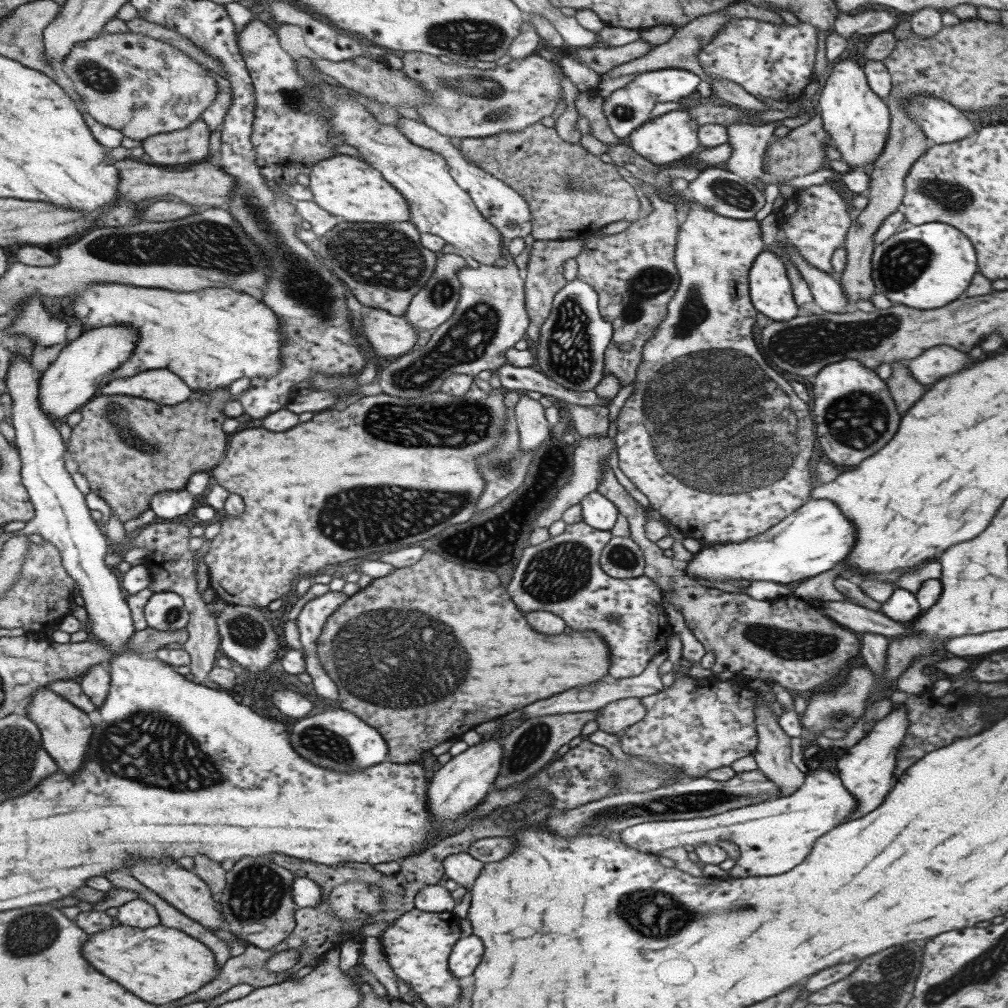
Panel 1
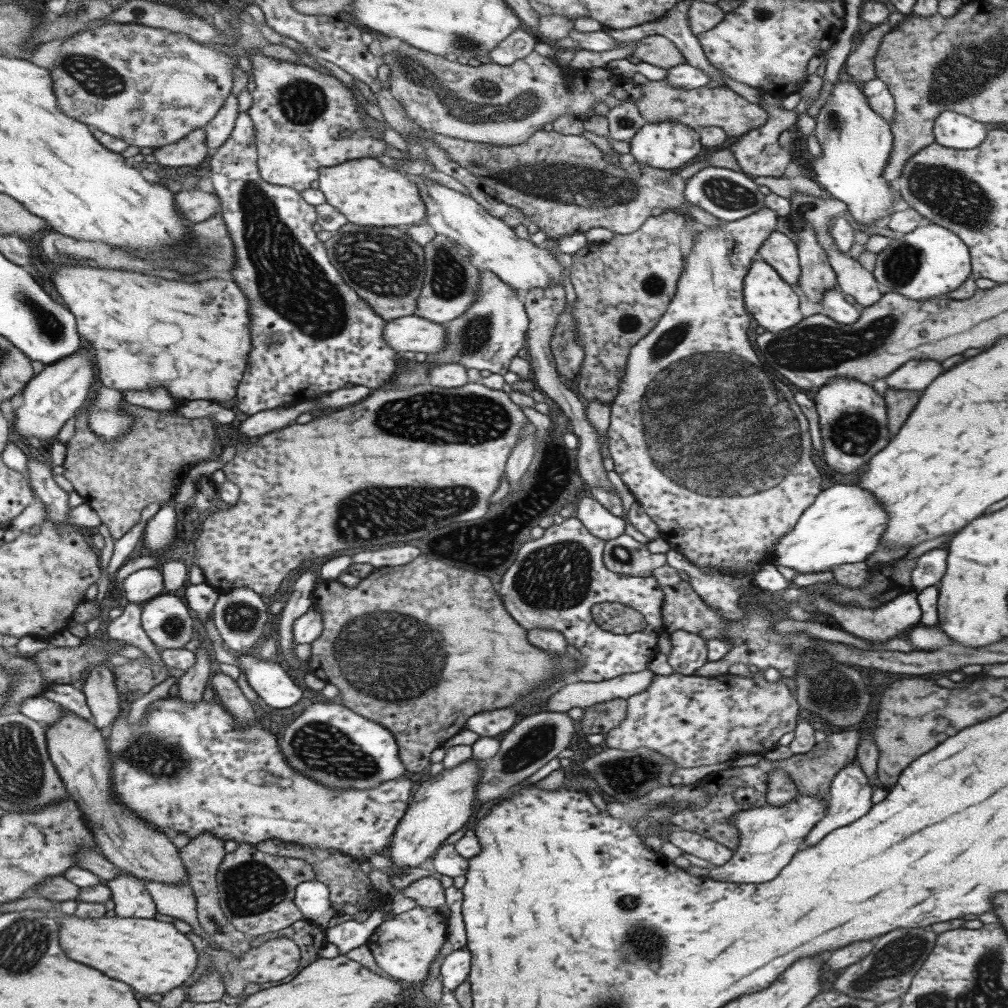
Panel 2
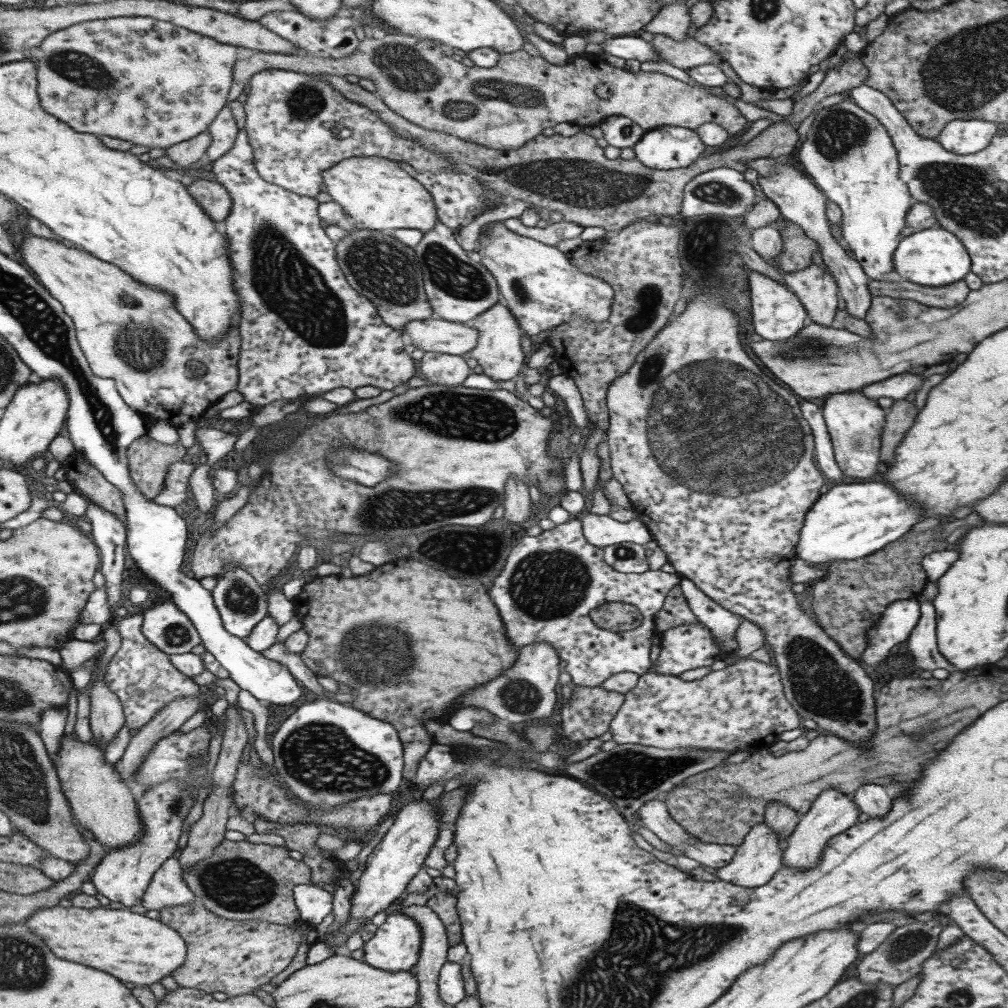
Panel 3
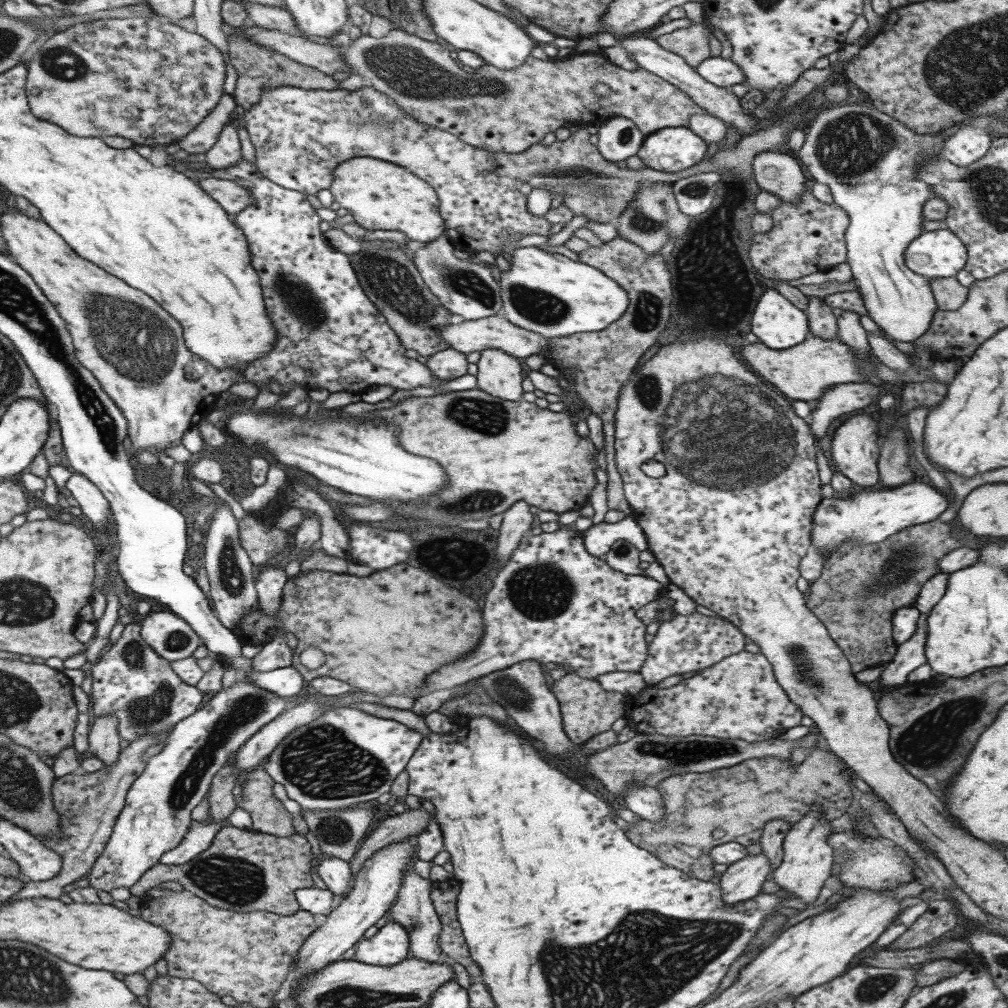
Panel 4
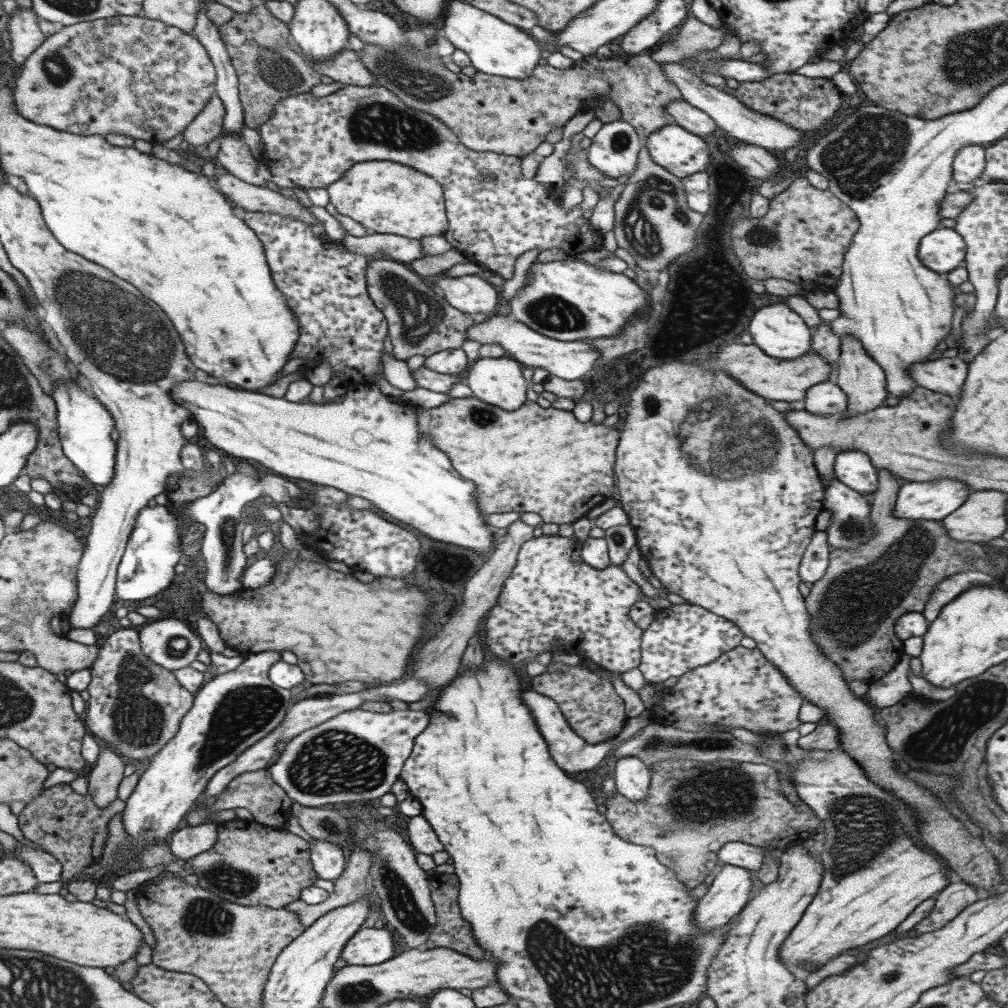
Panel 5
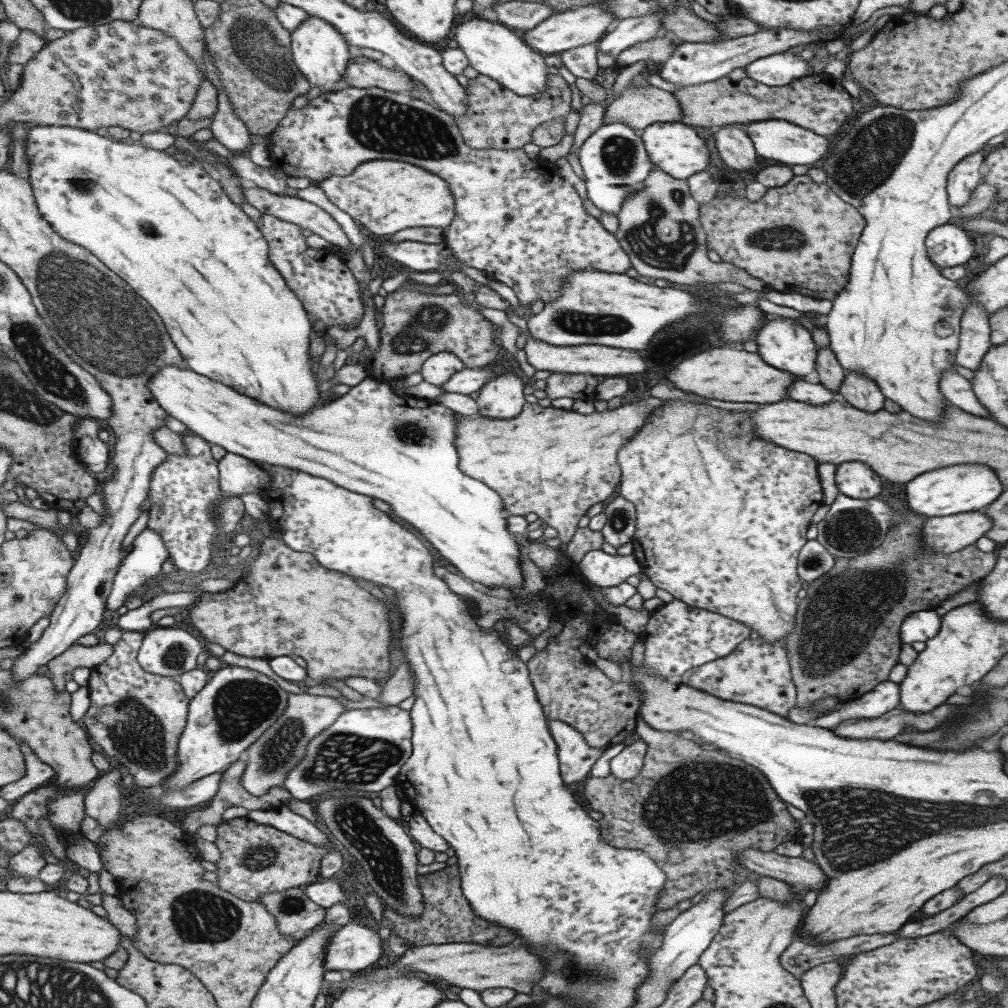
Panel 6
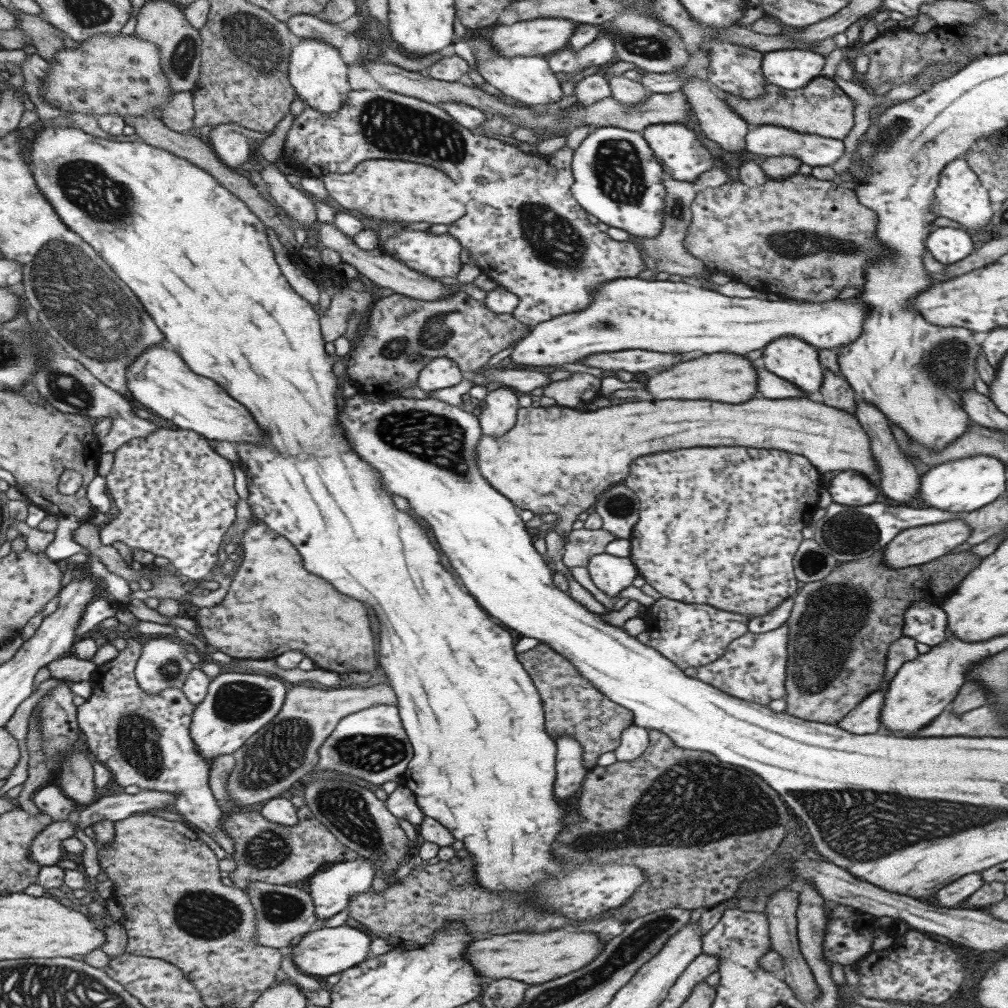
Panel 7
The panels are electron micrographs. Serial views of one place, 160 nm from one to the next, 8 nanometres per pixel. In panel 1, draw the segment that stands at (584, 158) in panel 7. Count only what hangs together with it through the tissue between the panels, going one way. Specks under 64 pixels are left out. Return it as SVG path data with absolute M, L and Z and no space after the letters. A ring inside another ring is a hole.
M663 69L634 75L622 88L613 90L602 101L602 112L605 115L610 131L617 138L625 141L626 136L649 118L649 112L656 102L678 102L695 91L700 78L689 70Z

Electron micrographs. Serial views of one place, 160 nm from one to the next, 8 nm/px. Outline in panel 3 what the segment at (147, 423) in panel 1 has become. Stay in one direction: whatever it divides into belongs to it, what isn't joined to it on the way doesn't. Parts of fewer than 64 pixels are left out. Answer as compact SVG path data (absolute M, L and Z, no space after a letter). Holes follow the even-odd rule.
M145 434L133 442L129 450L130 478L147 500L161 492L168 466L179 462L185 452L179 439L167 445ZM77 453L69 457L67 462L61 464L66 472L66 480L73 488L82 491L93 504L104 508L107 512L114 514L116 519L123 523L126 517L126 506L119 489L113 486L94 467Z

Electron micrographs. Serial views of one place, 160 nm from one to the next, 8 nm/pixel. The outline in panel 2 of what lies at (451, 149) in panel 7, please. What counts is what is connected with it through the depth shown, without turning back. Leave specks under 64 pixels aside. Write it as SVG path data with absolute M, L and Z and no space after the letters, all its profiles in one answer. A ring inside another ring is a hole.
M253 51L248 54L248 59L251 63L251 80L255 83L255 88L250 92L252 102L249 108L246 110L246 113L249 115L249 118L252 120L252 125L254 128L254 139L256 144L256 165L258 169L258 174L260 178L267 182L267 184L281 186L284 188L287 186L292 190L295 190L297 193L303 192L303 190L307 190L310 188L310 182L317 180L318 170L321 167L335 166L339 163L350 161L354 158L365 158L365 157L373 157L375 158L378 154L383 154L383 150L385 146L389 145L382 141L382 133L369 132L367 129L363 129L363 138L360 140L352 140L351 142L345 142L345 148L343 146L339 146L339 150L343 150L341 154L329 154L329 142L331 142L331 134L329 134L329 130L333 128L333 126L345 126L345 128L351 128L351 132L359 132L359 128L363 128L363 123L361 123L361 111L363 108L357 108L357 103L352 96L350 90L342 85L340 81L335 79L331 74L323 75L321 72L307 67L306 65L300 65L298 62L290 63L289 61L282 61L279 59L273 59L272 57L266 57L259 51Z

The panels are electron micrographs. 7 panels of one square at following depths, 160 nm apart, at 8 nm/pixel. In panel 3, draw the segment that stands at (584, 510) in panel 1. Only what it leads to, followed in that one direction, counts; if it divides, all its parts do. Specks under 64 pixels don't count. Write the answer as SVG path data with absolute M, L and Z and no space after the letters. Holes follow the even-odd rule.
M586 513L581 516L580 525L585 540L600 549L625 543L644 546L652 538L647 527L637 517L629 522L617 522L608 514Z

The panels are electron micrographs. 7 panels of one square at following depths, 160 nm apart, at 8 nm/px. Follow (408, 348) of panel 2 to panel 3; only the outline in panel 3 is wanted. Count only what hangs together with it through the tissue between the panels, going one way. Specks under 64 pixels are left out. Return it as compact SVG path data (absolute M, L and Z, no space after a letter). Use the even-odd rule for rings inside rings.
M436 318L409 321L399 333L406 343L423 352L457 356L471 350L477 336L476 330L464 323Z

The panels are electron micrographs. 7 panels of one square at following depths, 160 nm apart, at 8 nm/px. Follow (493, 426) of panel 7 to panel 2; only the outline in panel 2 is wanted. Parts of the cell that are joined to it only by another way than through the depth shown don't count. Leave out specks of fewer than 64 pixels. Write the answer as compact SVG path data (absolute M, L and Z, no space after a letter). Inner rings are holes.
M479 270L478 289L471 306L463 316L453 318L444 324L446 333L444 345L440 351L427 354L425 361L432 364L460 364L463 368L489 370L493 374L505 374L508 364L525 343L528 317L524 312L519 293L512 291L509 285L500 281L495 274Z

